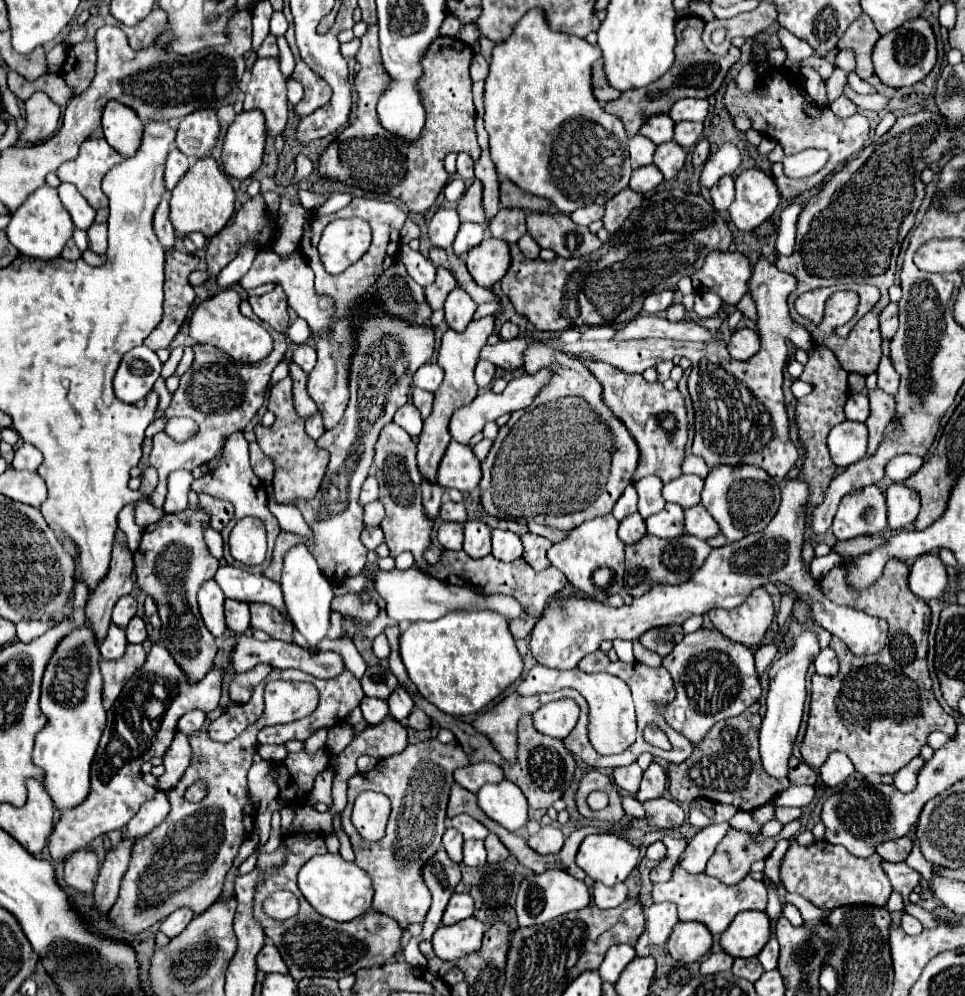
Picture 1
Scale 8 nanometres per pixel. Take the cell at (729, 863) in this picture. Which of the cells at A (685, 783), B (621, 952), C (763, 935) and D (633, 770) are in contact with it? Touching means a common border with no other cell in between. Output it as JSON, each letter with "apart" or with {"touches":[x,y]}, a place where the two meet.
{"A":"apart","B":"apart","C":"apart","D":"apart"}

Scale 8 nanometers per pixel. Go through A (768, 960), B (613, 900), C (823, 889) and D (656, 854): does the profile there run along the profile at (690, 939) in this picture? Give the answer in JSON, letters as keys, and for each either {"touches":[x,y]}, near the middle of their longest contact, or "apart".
{"A":"apart","B":"apart","C":"apart","D":"apart"}

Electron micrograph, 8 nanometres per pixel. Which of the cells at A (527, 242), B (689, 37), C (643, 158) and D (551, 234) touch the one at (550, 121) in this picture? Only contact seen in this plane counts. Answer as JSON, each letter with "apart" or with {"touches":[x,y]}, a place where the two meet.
{"A":"apart","B":{"touches":[620,119]},"C":{"touches":[628,156]},"D":{"touches":[562,212]}}

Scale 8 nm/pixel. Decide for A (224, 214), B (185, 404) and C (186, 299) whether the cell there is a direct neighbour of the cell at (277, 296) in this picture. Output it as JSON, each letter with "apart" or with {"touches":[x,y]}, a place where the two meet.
{"A":"apart","B":{"touches":[275,329]},"C":"apart"}

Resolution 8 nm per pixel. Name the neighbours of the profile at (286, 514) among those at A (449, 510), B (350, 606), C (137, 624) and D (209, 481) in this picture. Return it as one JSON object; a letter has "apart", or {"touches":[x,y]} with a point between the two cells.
{"A":"apart","B":"apart","C":"apart","D":{"touches":[275,516]}}

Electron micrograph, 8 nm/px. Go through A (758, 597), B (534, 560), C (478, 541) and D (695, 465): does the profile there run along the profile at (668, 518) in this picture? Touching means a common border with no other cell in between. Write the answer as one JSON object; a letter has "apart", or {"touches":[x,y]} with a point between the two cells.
{"A":"apart","B":"apart","C":"apart","D":"apart"}

